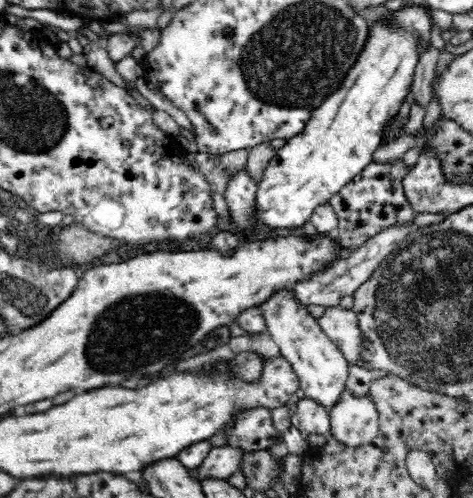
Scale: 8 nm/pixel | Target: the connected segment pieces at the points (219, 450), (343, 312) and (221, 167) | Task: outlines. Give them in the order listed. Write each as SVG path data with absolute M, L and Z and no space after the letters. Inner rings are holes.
M222 445L221 447L212 447L206 458L203 458L202 464L196 469L189 470L191 478L196 481L202 480L226 480L239 472L239 465L245 454L242 449Z
M326 307L324 315L317 321L330 341L341 350L350 366L358 366L368 371L374 370L364 361L367 342L353 309Z
M244 149L218 155L199 152L196 154L195 164L204 178L209 180L213 190L218 194L223 194L229 178L245 168L248 156L249 150Z

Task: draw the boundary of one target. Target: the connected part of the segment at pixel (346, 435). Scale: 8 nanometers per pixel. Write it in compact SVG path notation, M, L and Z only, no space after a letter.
M346 388L329 410L330 433L348 447L370 444L378 434L379 413L368 395L358 397Z

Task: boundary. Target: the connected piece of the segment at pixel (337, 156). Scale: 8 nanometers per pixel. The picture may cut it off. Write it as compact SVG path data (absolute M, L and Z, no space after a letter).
M410 4L400 10L389 11L386 16L368 21L368 38L354 66L348 70L344 80L314 110L311 120L300 134L275 151L266 165L263 179L257 184L255 210L257 221L268 228L296 228L310 220L314 208L328 203L343 186L346 186L362 169L373 162L372 154L383 144L383 132L395 120L396 114L410 93L418 61L423 50L431 45L433 27L430 8Z

